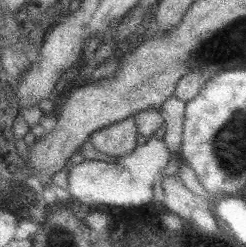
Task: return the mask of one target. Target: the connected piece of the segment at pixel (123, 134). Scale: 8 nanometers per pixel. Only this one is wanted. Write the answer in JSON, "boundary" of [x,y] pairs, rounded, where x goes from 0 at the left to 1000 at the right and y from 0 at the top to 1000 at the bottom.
{"boundary":[[[528,466],[480,498],[415,514],[366,547],[362,571],[407,619],[455,628],[467,644],[528,628],[561,595],[553,555],[565,538],[549,482],[553,466]]]}

